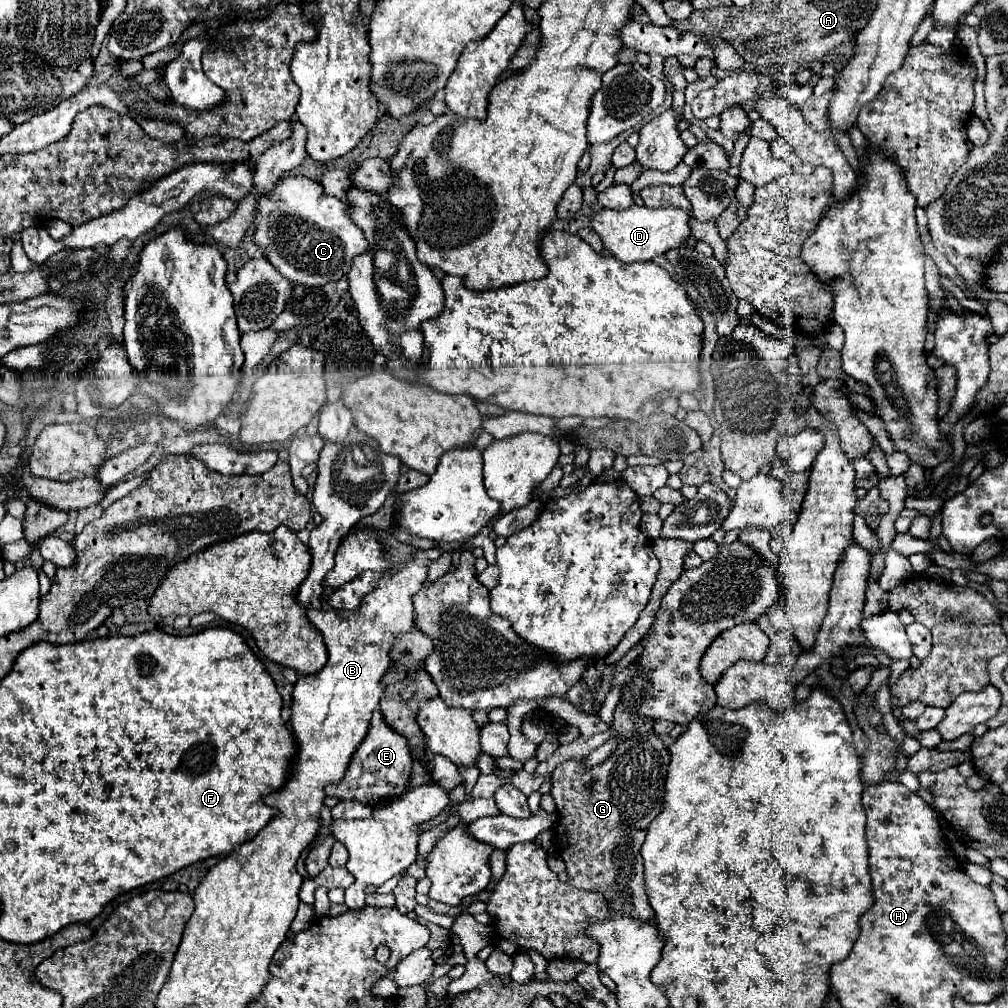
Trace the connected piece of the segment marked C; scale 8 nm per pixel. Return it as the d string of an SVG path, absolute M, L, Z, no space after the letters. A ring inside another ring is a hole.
M284 177L260 199L254 219L254 241L268 261L290 281L306 287L322 287L348 275L354 257L368 251L364 233L352 223L350 207L330 197L306 177Z

